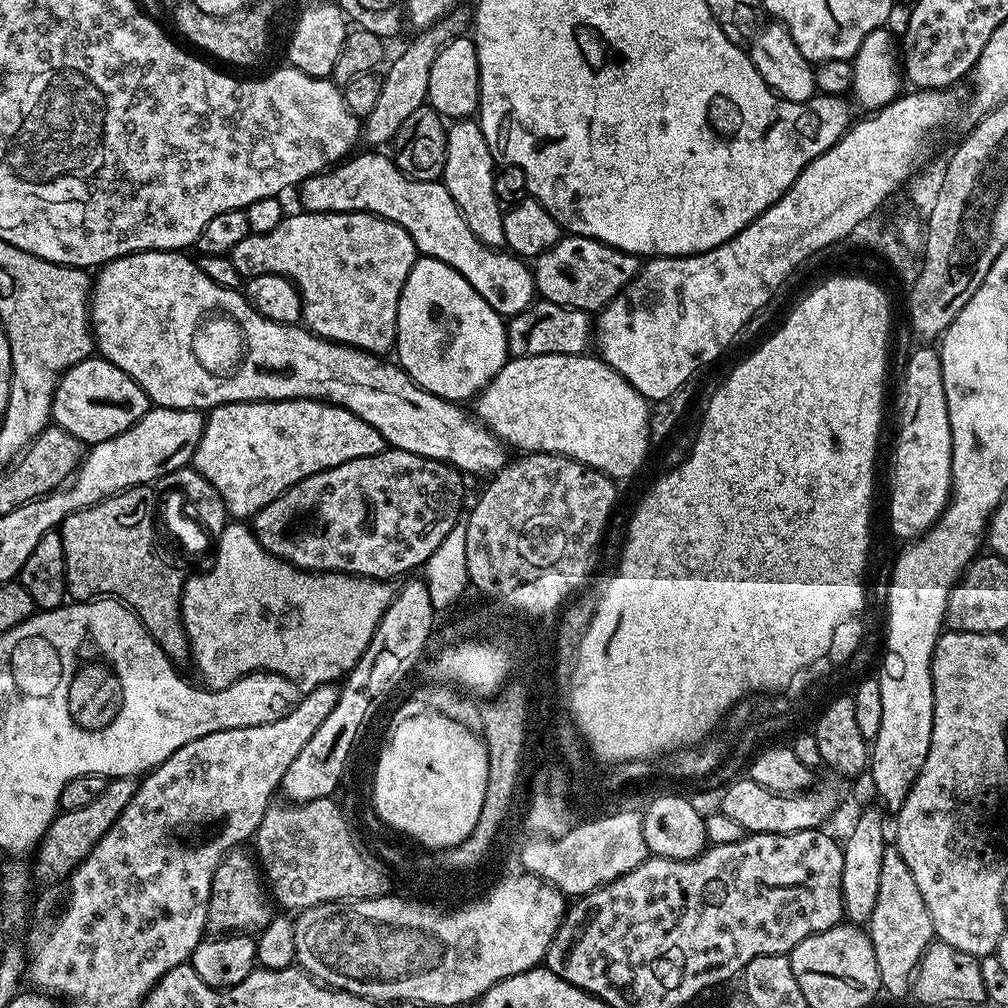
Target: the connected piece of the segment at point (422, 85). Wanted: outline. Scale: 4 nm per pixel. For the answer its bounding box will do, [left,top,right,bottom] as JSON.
[362,10,470,146]

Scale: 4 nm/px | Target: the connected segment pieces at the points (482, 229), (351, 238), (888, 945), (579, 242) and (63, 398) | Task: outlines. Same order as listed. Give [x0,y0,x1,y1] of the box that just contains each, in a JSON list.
[[442,118,506,250],[230,211,418,354],[866,846,934,996],[534,234,641,314],[52,358,149,446]]

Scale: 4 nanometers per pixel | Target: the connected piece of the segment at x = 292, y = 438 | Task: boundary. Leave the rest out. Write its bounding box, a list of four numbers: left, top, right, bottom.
[191,400,385,518]

